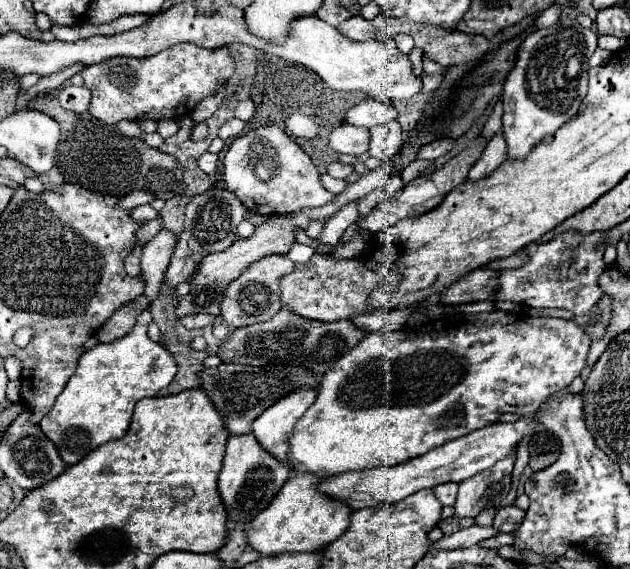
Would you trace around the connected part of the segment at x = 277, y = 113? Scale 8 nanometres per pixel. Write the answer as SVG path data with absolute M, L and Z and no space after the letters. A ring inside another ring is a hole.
M262 53L258 57L258 67L256 67L256 77L254 77L254 83L250 89L250 99L256 105L256 115L252 117L252 121L246 123L250 129L264 127L264 125L284 127L284 119L288 113L304 113L304 115L316 119L322 133L314 141L300 139L300 147L306 151L308 157L312 157L318 171L324 173L326 165L330 165L332 161L338 161L334 157L332 149L328 147L330 129L342 125L346 111L350 107L354 107L358 101L362 101L364 95L362 95L362 91L334 91L334 89L326 87L324 81L314 71L310 71L302 65L290 63L290 61L282 61L280 57Z

